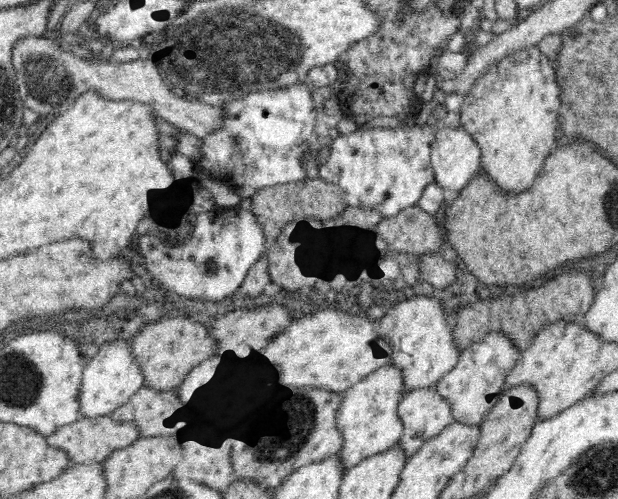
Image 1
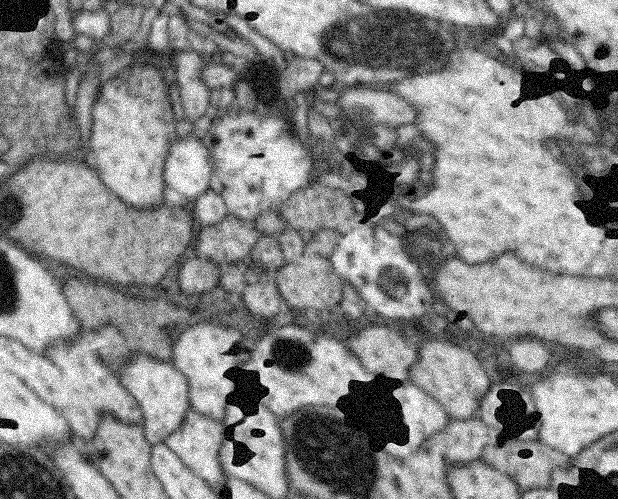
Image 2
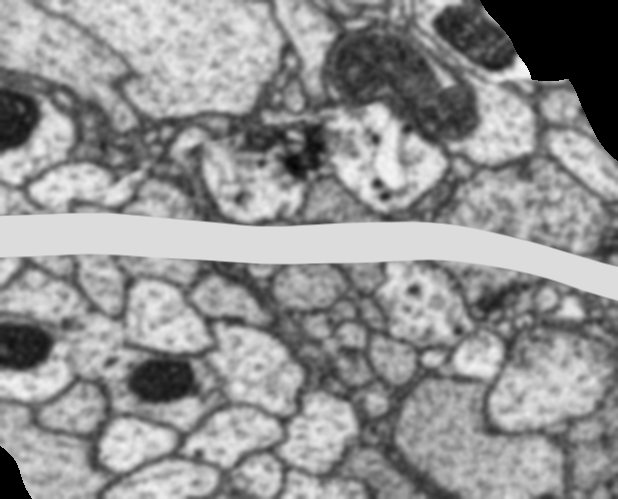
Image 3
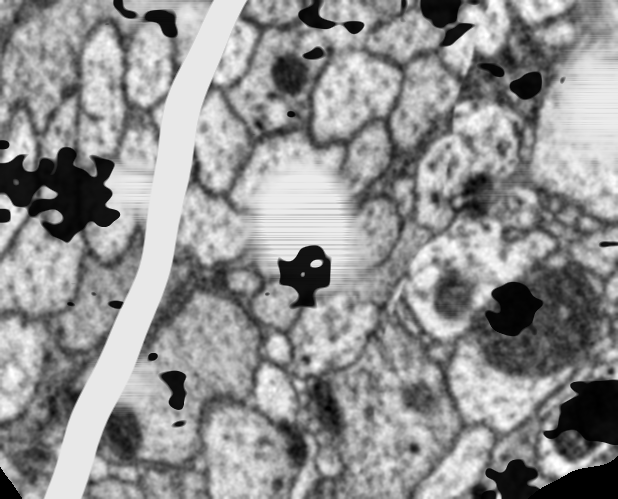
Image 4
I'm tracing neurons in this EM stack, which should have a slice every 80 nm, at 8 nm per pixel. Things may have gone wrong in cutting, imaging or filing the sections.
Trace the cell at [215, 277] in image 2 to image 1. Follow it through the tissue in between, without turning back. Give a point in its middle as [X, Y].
[440, 273]

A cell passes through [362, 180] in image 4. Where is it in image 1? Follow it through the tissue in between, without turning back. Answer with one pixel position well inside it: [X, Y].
[244, 334]

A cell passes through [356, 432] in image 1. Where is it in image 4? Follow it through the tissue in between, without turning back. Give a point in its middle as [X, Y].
[218, 141]

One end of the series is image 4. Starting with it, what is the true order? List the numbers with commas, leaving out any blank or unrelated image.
4, 3, 1, 2

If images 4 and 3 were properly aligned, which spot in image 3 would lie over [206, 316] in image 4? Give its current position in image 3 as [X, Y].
[422, 427]

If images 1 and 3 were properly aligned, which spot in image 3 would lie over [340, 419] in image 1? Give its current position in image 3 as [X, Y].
[194, 414]

